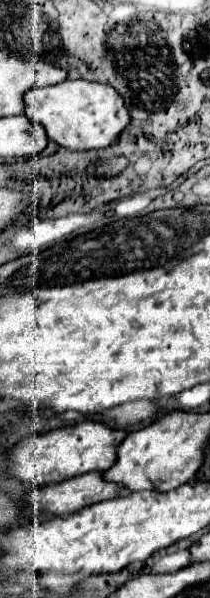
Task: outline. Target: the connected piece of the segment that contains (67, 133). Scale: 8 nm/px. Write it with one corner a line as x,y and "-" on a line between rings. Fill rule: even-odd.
68,79
52,87
36,87
24,95
24,101
26,115
36,125
44,125
46,135
52,141
74,151
106,149
114,145
120,133
130,125
130,113
126,109
124,97
116,89
112,89
112,85
96,81

